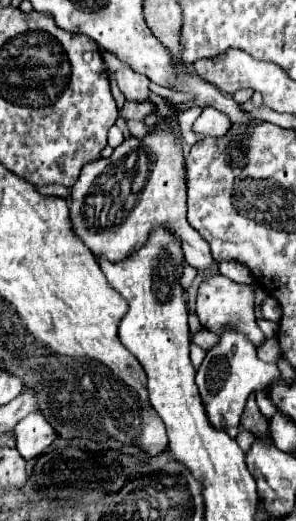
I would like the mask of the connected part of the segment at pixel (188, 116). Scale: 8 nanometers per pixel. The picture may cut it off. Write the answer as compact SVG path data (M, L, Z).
M193 107L186 111L178 113L178 123L181 127L182 139L189 145L196 144L194 132L192 130L193 123L201 114L202 109L199 107Z

